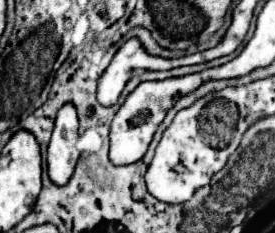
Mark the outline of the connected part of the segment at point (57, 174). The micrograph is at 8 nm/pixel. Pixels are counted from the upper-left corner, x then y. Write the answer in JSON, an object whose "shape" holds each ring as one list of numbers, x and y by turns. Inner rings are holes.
{"shape":[[67,102,57,112,53,136,51,136,49,150,47,150,49,178,59,186,67,184,79,158,79,150,75,148,75,142,79,138,77,128,79,128,77,110,71,102]]}

